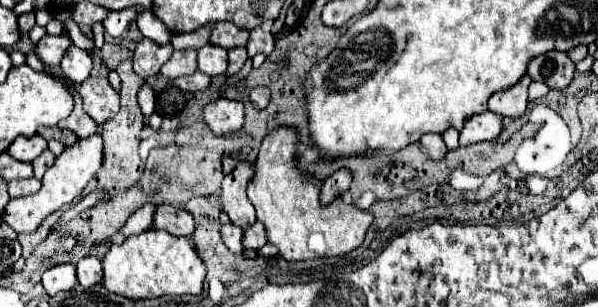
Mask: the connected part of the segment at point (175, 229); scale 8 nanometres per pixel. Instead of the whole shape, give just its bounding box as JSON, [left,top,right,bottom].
[152,203,194,237]

